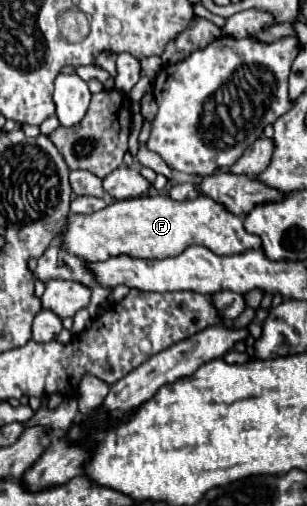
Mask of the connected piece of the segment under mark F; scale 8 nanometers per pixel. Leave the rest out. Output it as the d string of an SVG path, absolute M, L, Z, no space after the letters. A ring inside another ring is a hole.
M155 195L113 201L91 215L73 215L67 223L63 249L81 259L103 261L119 253L141 259L163 259L179 255L191 245L205 245L217 255L229 255L245 253L245 249L259 249L261 239L245 229L239 215L229 213L211 197L199 195L193 201L173 201L169 195Z

